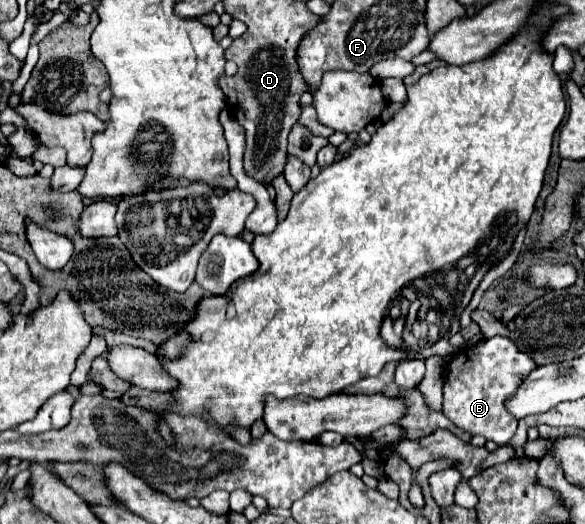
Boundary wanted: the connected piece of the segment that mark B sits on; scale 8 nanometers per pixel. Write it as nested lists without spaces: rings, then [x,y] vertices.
[[[494,336],[480,346],[460,350],[448,362],[448,382],[444,386],[442,408],[444,416],[472,436],[480,434],[486,440],[494,440],[498,446],[504,446],[514,436],[518,424],[518,420],[514,420],[514,416],[506,410],[506,400],[514,396],[518,384],[532,372],[532,368],[538,368],[538,364],[504,336]]]

